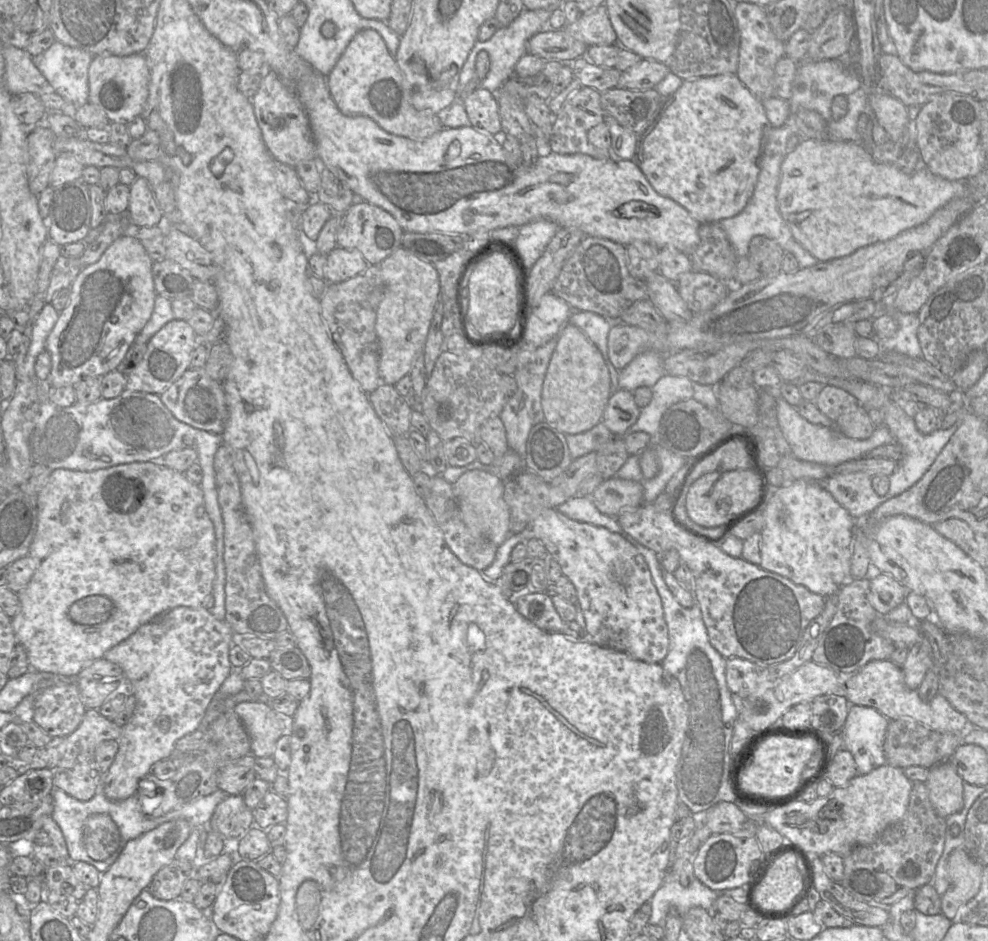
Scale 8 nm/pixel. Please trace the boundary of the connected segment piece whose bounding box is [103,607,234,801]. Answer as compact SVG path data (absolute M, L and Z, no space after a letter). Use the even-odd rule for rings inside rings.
M176 607L143 624L127 639L105 652L104 659L122 668L136 699L133 716L122 726L117 740L118 752L104 775L103 792L108 799L120 801L135 795L140 780L151 772L152 766L172 754L178 739L198 728L214 695L234 669L229 660L233 634L229 623L216 619L203 607Z

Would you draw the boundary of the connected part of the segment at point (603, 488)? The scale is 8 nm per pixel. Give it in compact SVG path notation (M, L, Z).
M616 476L604 480L590 496L598 510L611 517L635 510L644 503L641 483Z

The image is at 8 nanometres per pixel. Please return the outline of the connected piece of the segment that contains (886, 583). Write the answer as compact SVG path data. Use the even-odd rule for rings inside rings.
M872 572L869 577L870 581L869 601L878 615L885 616L898 605L905 602L907 589L892 576L880 572Z

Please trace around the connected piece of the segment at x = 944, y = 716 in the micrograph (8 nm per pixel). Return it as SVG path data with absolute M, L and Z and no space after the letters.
M890 660L870 661L858 671L844 676L844 697L851 705L875 708L889 720L912 718L941 732L966 731L971 726L966 716L939 693L931 701L923 701L917 690L905 684L901 667Z

